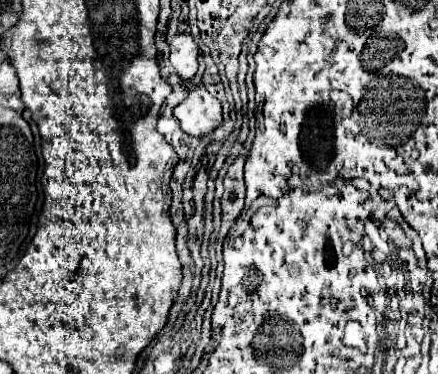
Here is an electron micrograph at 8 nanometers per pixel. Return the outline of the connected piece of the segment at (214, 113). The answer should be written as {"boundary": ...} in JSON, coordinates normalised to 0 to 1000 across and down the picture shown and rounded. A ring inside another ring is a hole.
{"boundary":[[[463,225],[445,230],[413,278],[395,289],[400,316],[413,332],[413,348],[432,364],[468,364],[486,353],[505,326],[505,273],[473,246]]]}

